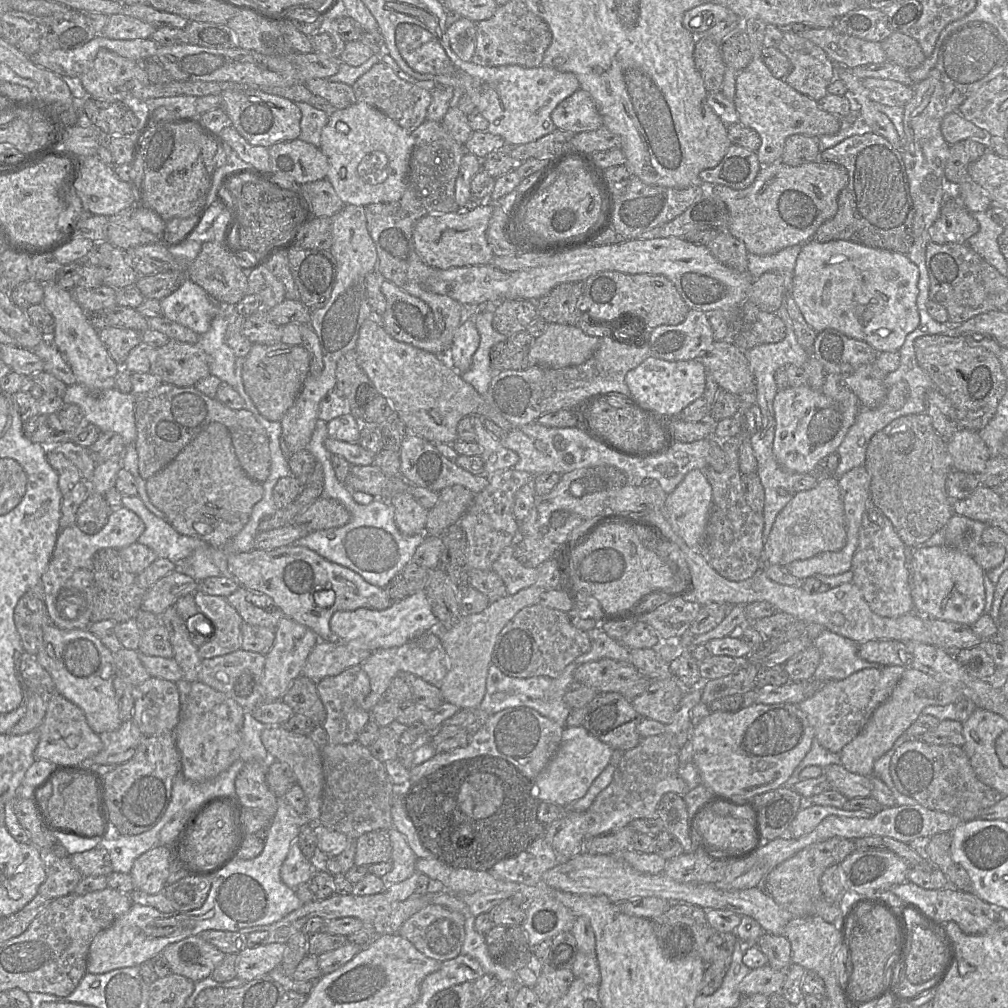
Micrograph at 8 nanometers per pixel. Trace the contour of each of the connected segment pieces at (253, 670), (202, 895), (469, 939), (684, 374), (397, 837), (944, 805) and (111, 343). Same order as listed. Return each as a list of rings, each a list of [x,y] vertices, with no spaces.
[[[239,649],[235,652],[201,660],[198,681],[222,692],[246,711],[252,711],[261,702],[260,684],[263,676],[265,656]]]
[[[185,877],[166,885],[163,894],[171,902],[174,912],[187,912],[200,908],[207,899],[212,877]]]
[[[471,912],[470,917],[465,918],[465,940],[461,954],[477,960],[485,974],[494,975],[499,982],[516,980],[515,972],[506,970],[490,957],[485,935],[475,930],[475,919],[476,917]]]
[[[653,356],[646,358],[636,368],[627,372],[625,383],[630,390],[630,399],[638,406],[664,419],[676,418],[684,408],[703,396],[706,386],[706,369],[698,360],[666,361]]]
[[[395,827],[388,833],[392,844],[392,869],[382,878],[386,886],[402,882],[413,875],[416,872],[418,859],[405,837]]]
[[[910,737],[893,754],[890,773],[897,790],[902,794],[915,799],[925,808],[957,816],[964,822],[979,819],[985,809],[1003,798],[1000,792],[978,779],[963,747],[956,745],[934,745]]]
[[[105,327],[98,331],[112,359],[122,368],[130,351],[142,343],[141,333],[127,328]]]

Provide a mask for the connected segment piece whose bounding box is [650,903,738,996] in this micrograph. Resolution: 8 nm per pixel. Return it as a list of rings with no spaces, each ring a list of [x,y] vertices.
[[[672,903],[668,911],[650,919],[653,931],[664,954],[672,960],[699,957],[704,962],[704,977],[700,994],[712,995],[716,992],[728,971],[732,953],[738,938],[735,932],[720,932],[710,926],[705,910],[688,903]]]

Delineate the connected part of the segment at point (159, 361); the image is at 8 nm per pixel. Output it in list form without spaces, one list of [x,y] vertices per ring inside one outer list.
[[[170,340],[166,345],[156,349],[151,371],[161,383],[179,388],[194,387],[200,380],[210,375],[208,358],[196,344]]]

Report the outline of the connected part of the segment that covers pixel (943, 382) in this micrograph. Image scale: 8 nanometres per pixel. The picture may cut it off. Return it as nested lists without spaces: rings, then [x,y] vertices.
[[[932,334],[914,341],[919,366],[929,375],[935,389],[951,403],[958,426],[979,432],[994,416],[999,401],[1007,389],[1007,381],[1000,360],[971,338]]]

